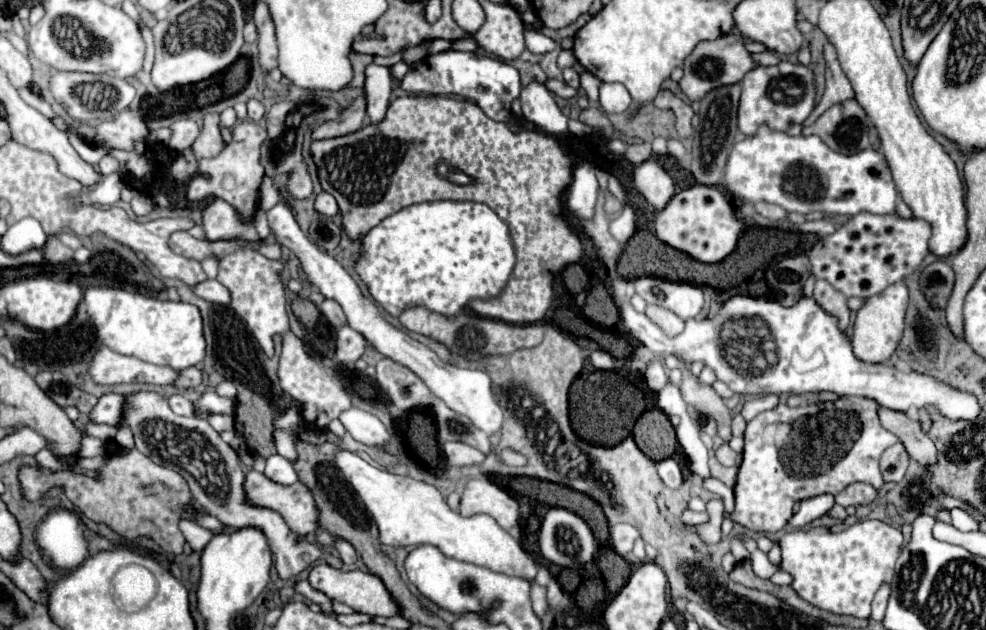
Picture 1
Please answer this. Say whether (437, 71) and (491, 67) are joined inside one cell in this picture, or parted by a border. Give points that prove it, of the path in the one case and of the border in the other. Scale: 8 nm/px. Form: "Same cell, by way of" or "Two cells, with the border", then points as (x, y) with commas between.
Same cell, by way of (443, 65)

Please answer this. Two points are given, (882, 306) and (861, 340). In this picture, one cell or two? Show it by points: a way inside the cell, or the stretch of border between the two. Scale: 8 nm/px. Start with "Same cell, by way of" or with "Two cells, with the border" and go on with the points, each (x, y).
Same cell, by way of (876, 325)

